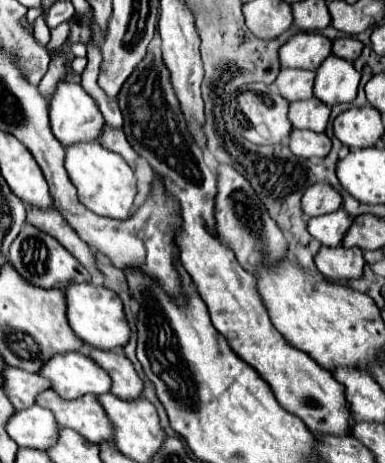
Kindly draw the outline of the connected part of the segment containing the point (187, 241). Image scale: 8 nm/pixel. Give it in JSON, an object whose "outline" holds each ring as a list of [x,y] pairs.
{"outline":[[[148,52],[144,56],[144,60],[134,68],[134,72],[128,76],[128,80],[124,82],[120,94],[118,94],[118,104],[120,110],[124,114],[124,134],[128,138],[128,142],[132,144],[132,148],[144,156],[152,170],[156,172],[156,176],[160,176],[166,194],[176,198],[180,204],[180,216],[182,216],[182,226],[176,232],[176,248],[178,248],[178,256],[182,266],[186,268],[186,272],[192,276],[196,290],[200,294],[200,298],[206,302],[210,318],[214,328],[228,340],[230,348],[246,362],[250,364],[262,380],[266,380],[278,400],[278,404],[288,410],[290,414],[298,416],[300,420],[304,420],[304,424],[314,430],[314,428],[322,428],[322,432],[346,432],[348,434],[348,418],[350,412],[346,412],[346,400],[344,400],[344,388],[340,382],[336,382],[332,378],[332,374],[328,370],[324,370],[320,364],[316,364],[306,352],[294,348],[292,344],[286,342],[286,338],[272,326],[268,312],[256,292],[256,282],[254,276],[250,276],[250,272],[246,272],[232,248],[228,248],[216,232],[216,218],[214,218],[214,196],[216,196],[216,172],[212,172],[208,168],[208,164],[204,162],[204,150],[192,140],[190,132],[188,132],[188,124],[182,112],[182,104],[176,98],[176,92],[170,84],[170,72],[166,70],[162,60],[154,60],[154,54]]]}

